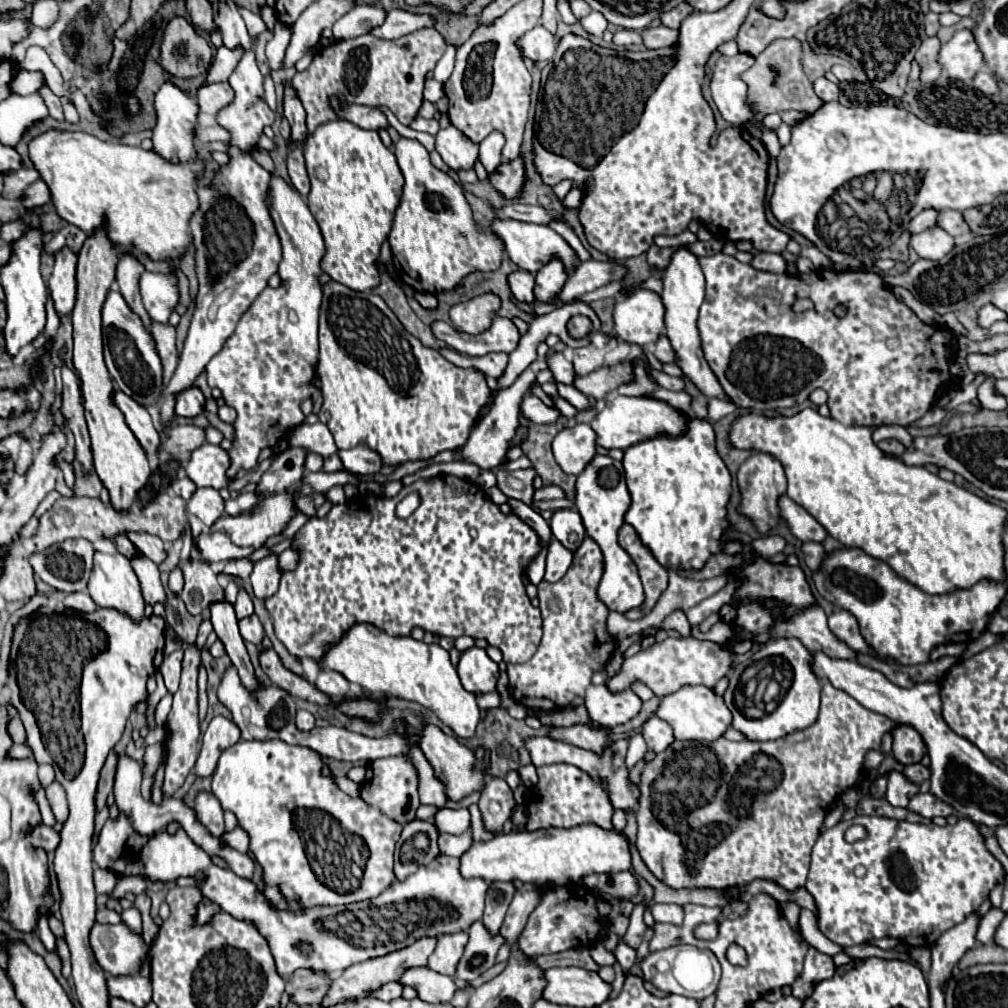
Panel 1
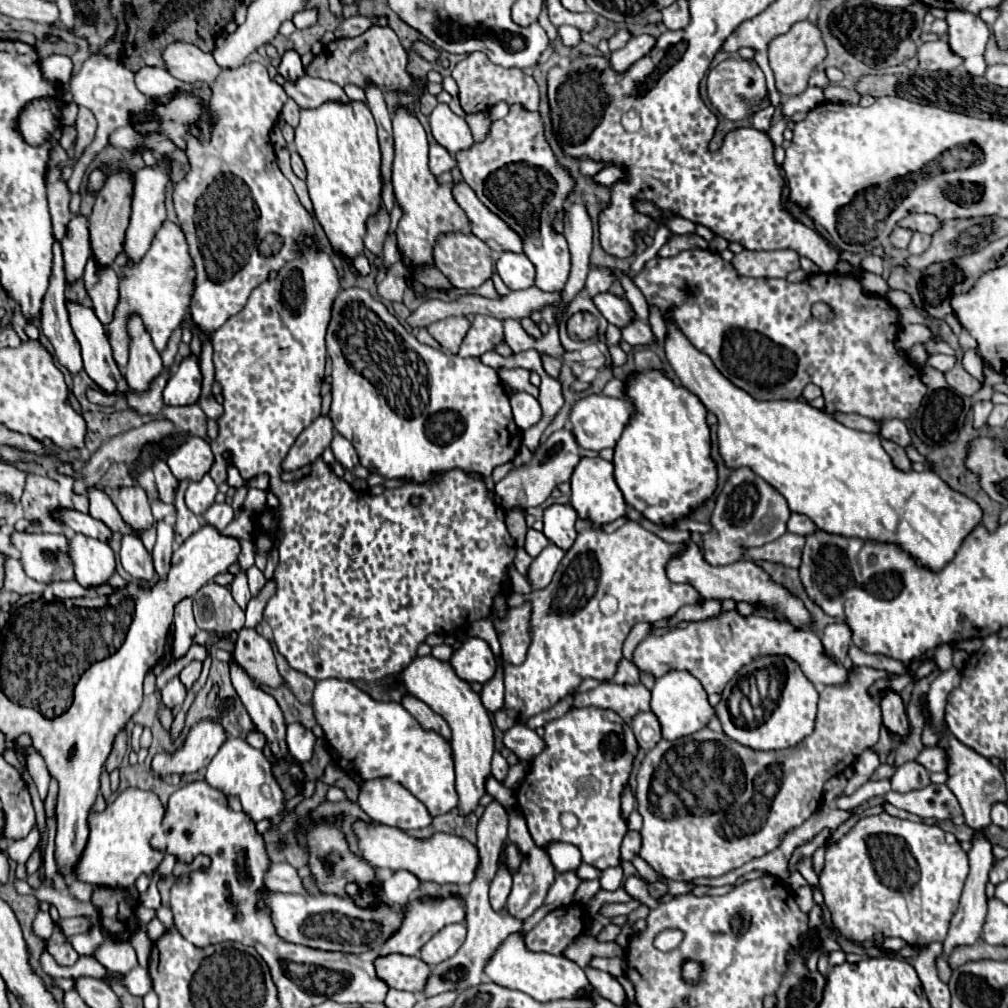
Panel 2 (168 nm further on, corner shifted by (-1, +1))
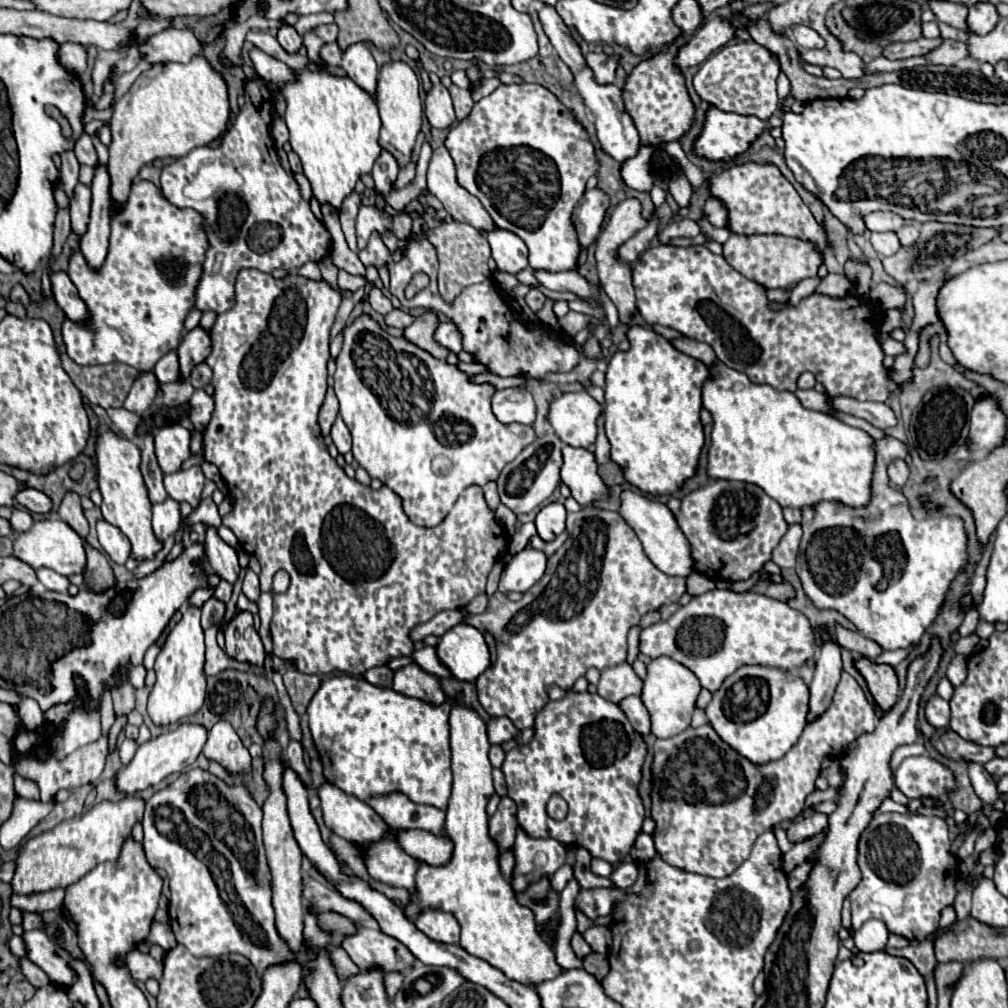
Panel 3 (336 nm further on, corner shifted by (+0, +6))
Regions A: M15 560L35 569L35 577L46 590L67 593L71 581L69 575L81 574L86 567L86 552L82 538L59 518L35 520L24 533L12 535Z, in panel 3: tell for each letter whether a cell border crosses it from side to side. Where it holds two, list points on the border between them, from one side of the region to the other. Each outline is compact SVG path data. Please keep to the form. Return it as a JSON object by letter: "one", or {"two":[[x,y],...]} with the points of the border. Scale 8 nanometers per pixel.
{"A":{"two":[[35,570],[41,567],[51,568],[55,572],[59,572],[67,577]]}}

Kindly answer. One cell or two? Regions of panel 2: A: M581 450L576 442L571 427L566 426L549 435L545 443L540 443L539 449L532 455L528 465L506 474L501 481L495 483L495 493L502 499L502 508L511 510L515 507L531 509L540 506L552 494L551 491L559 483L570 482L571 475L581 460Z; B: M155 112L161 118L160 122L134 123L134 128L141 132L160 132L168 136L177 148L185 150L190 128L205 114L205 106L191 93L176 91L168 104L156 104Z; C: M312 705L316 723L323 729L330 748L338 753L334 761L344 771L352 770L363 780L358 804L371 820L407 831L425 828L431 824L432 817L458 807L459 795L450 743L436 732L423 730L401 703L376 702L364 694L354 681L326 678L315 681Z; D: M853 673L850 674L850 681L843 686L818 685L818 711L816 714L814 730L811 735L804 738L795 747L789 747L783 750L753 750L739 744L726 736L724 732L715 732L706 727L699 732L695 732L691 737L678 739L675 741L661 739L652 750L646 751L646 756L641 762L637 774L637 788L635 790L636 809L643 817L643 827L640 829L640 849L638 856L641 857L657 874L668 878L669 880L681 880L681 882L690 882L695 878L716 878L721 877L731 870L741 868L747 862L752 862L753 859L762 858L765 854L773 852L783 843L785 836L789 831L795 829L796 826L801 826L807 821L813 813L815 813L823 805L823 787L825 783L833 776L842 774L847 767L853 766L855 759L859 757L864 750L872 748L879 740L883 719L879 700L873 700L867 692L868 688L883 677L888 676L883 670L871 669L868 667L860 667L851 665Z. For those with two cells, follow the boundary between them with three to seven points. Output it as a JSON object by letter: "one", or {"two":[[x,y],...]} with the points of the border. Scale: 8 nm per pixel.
{"A":"one","B":"one","C":{"two":[[363,781],[377,776],[386,776],[399,781],[425,806],[431,817]]},"D":"one"}

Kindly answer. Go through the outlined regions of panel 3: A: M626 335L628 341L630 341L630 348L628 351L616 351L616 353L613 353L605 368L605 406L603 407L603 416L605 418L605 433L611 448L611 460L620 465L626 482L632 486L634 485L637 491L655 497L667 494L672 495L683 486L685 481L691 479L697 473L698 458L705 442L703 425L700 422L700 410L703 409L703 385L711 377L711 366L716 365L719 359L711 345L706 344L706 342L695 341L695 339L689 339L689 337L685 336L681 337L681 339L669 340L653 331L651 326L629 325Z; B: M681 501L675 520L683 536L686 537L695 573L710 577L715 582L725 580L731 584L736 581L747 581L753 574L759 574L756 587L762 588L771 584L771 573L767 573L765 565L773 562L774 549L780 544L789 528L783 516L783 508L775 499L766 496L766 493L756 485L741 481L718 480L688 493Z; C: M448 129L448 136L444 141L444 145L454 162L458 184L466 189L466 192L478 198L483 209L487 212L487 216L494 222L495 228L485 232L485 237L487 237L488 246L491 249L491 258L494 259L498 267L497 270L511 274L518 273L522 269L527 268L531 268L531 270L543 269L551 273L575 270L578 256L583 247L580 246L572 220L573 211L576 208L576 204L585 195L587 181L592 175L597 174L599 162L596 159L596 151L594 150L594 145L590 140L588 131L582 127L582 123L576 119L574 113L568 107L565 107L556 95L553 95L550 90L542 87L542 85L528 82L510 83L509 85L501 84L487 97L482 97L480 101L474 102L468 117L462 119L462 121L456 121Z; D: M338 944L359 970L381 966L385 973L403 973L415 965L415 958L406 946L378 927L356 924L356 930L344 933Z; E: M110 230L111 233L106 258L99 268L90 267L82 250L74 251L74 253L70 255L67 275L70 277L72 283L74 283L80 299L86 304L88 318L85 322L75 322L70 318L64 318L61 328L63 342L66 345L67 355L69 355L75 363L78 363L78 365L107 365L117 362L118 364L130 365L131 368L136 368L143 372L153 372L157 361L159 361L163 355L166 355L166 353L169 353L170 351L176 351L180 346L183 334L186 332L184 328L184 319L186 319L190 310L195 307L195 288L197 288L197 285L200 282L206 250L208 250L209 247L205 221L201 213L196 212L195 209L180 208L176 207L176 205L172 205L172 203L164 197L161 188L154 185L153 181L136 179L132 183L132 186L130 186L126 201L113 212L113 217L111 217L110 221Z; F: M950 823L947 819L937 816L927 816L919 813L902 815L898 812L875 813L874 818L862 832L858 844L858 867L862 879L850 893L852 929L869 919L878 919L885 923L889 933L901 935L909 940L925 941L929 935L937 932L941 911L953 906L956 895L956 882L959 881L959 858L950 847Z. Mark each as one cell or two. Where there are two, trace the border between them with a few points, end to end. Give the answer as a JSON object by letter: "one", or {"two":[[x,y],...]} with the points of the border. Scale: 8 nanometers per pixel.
{"A":{"two":[[671,340],[680,351],[689,354],[697,360],[701,360],[710,368]]},"B":"one","C":{"two":[[495,228],[499,226],[513,232],[524,243],[529,267]]},"D":"one","E":"one","F":"one"}

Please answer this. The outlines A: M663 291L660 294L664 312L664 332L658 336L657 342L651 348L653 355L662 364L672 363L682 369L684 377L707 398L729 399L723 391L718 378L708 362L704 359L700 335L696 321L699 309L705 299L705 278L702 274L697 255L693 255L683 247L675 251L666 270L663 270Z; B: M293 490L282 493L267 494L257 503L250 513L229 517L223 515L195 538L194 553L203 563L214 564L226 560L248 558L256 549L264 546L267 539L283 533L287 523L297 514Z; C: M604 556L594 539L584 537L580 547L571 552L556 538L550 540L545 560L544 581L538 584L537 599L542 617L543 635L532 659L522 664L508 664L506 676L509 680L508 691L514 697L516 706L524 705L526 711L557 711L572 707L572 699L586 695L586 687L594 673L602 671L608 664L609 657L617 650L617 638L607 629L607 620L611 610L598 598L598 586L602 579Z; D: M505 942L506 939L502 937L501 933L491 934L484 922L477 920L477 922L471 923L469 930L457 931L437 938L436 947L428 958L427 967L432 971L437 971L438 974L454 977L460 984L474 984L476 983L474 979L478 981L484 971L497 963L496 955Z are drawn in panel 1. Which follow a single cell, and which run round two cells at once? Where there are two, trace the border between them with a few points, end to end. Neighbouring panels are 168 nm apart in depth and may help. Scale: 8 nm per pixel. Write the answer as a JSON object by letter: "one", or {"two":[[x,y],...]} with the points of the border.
{"A":{"two":[[663,333],[675,354],[674,363]]},"B":"one","C":{"two":[[573,552],[572,560],[563,575],[556,582],[544,581]]},"D":{"two":[[467,930],[467,941],[457,961],[454,976]]}}

